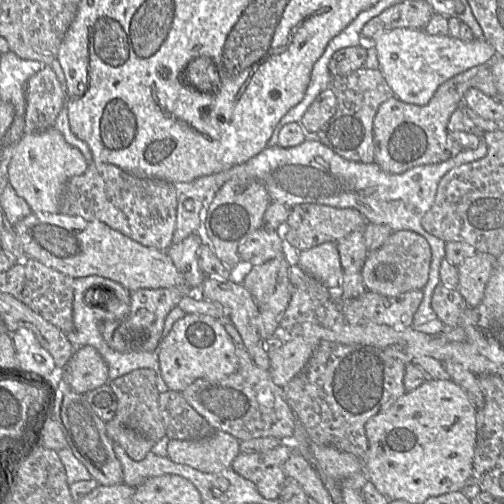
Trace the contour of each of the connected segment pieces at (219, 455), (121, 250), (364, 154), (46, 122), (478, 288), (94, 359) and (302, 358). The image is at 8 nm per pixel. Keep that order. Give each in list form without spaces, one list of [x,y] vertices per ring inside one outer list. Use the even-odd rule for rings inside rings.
[[[223,431],[198,440],[174,440],[167,445],[168,458],[204,473],[219,473],[231,467],[240,454],[240,441]]]
[[[31,213],[15,226],[25,256],[40,261],[74,279],[101,276],[121,284],[130,292],[179,286],[183,277],[167,251],[141,245],[97,220],[58,213]]]
[[[365,67],[342,76],[332,76],[331,88],[337,99],[337,108],[333,117],[317,132],[319,141],[347,160],[374,162],[374,117],[379,106],[394,96],[393,90],[380,69]]]
[[[44,66],[25,85],[24,134],[37,133],[54,127],[64,107],[64,92],[50,66]]]
[[[477,252],[458,266],[458,290],[468,307],[475,308],[482,302],[496,258],[488,253]]]
[[[90,345],[76,348],[66,365],[72,389],[82,395],[109,383],[109,370],[100,353]]]
[[[297,336],[270,353],[269,373],[273,382],[283,388],[303,369],[318,343],[316,338]]]

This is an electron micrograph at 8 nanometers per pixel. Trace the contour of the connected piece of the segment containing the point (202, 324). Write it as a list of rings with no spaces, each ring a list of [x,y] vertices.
[[[186,314],[176,321],[161,340],[158,357],[164,382],[180,393],[198,379],[219,381],[238,369],[235,343],[222,322],[208,315]]]

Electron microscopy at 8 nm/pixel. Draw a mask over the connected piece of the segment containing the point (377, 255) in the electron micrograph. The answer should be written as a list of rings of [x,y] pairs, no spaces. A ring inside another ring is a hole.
[[[411,230],[394,231],[379,249],[368,251],[360,272],[367,290],[395,297],[424,289],[429,279],[431,257],[431,247],[423,236]]]

